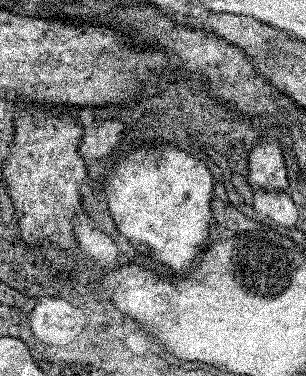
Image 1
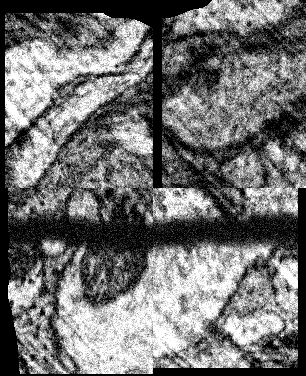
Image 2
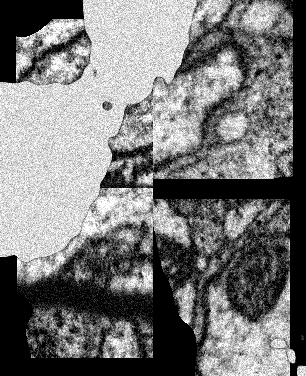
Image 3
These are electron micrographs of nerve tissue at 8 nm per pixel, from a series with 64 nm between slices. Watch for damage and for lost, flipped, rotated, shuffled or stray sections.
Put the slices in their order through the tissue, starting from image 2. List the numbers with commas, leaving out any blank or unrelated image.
2, 1, 3

